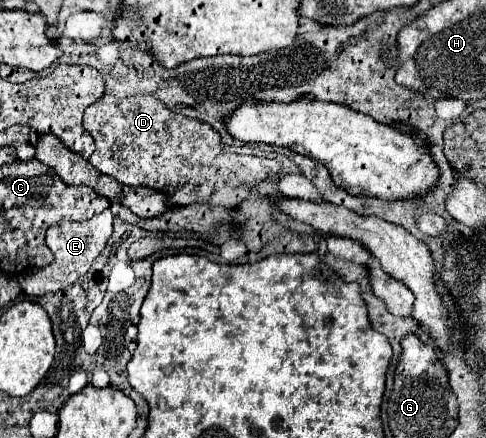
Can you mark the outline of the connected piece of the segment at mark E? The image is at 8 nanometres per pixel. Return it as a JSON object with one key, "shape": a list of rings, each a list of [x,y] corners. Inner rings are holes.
{"shape":[[[105,209],[103,213],[91,217],[89,221],[77,221],[77,223],[57,223],[49,227],[47,233],[47,247],[53,251],[55,259],[51,265],[41,269],[33,269],[29,275],[21,275],[19,283],[21,289],[27,295],[45,295],[49,291],[59,291],[65,289],[67,285],[75,283],[81,275],[85,275],[95,261],[95,257],[103,251],[107,239],[113,233],[113,213],[111,209]]]}

